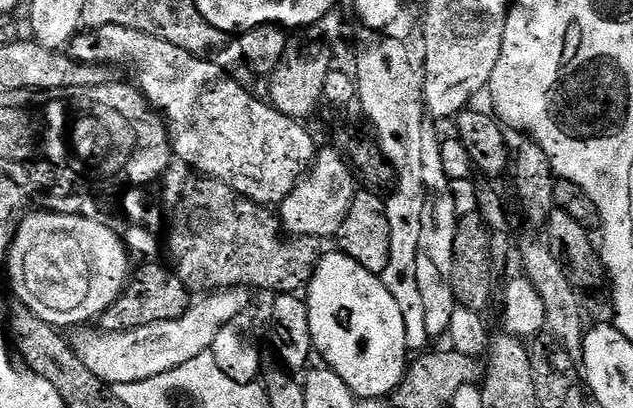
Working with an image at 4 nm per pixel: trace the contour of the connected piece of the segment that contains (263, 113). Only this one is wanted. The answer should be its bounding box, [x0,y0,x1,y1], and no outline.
[69,25,317,207]

